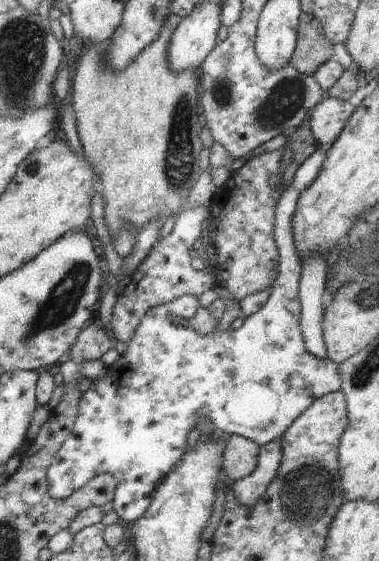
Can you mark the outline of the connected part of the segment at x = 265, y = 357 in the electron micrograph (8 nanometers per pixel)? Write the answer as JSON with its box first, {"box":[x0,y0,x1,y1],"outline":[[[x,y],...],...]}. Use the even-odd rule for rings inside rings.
{"box":[47,147,341,523],"outline":[[[317,147],[317,150],[301,163],[289,186],[284,188],[277,199],[273,225],[273,238],[279,259],[277,277],[263,307],[247,317],[237,330],[228,329],[225,332],[206,335],[198,334],[187,324],[200,306],[198,296],[186,294],[167,304],[149,309],[129,339],[126,353],[120,356],[119,361],[106,365],[105,375],[93,380],[92,386],[80,393],[79,414],[73,430],[47,469],[47,490],[54,499],[66,499],[97,475],[112,474],[117,481],[113,510],[116,511],[117,517],[132,523],[150,505],[156,484],[172,471],[174,464],[187,450],[187,435],[199,420],[210,420],[216,427],[216,432],[226,437],[236,434],[260,446],[266,445],[282,437],[294,420],[302,415],[315,399],[341,389],[339,363],[334,363],[328,357],[314,357],[306,351],[300,327],[301,261],[295,252],[291,224],[299,195],[316,179],[325,155],[326,152]]]}

